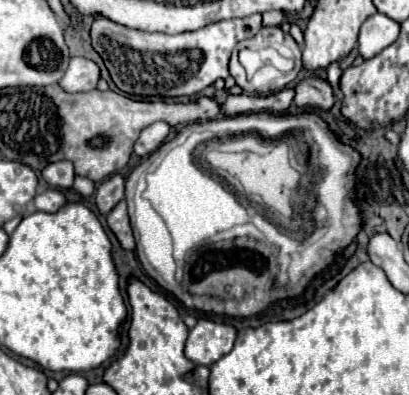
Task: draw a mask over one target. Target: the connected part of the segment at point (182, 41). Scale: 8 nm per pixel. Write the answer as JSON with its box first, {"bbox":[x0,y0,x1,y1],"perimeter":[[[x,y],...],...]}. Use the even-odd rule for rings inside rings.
{"bbox":[91,16,261,96],"perimeter":[[[93,16],[91,24],[91,48],[103,58],[113,84],[129,96],[193,96],[203,88],[211,86],[219,78],[229,76],[229,56],[237,42],[253,38],[261,28],[261,16],[245,16],[233,20],[219,20],[207,24],[201,30],[185,34],[161,34],[161,32],[141,32],[117,22]]]}

